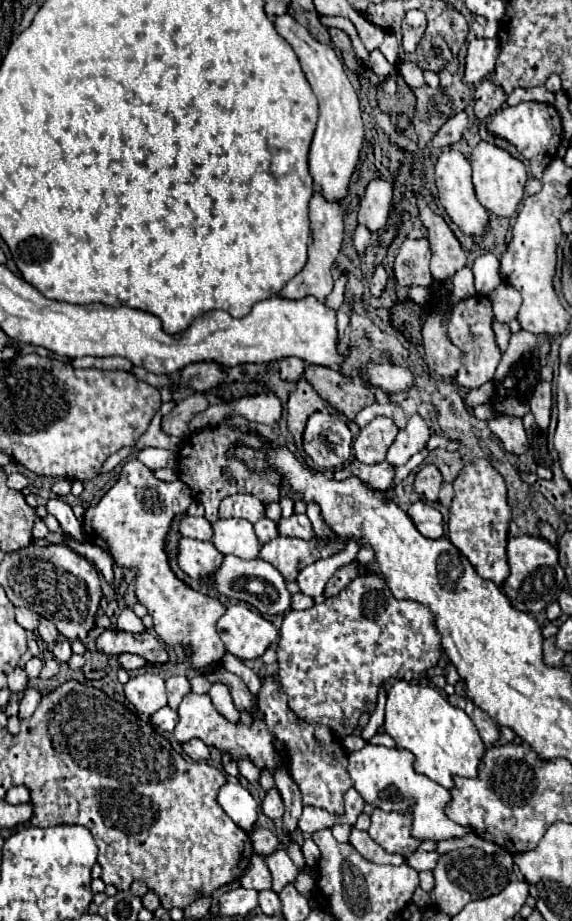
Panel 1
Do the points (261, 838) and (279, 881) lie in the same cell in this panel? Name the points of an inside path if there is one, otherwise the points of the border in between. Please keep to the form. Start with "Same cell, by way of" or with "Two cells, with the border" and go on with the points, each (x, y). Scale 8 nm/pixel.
Two cells, with the border (265, 858), (272, 856), (272, 853), (279, 851), (283, 847)

